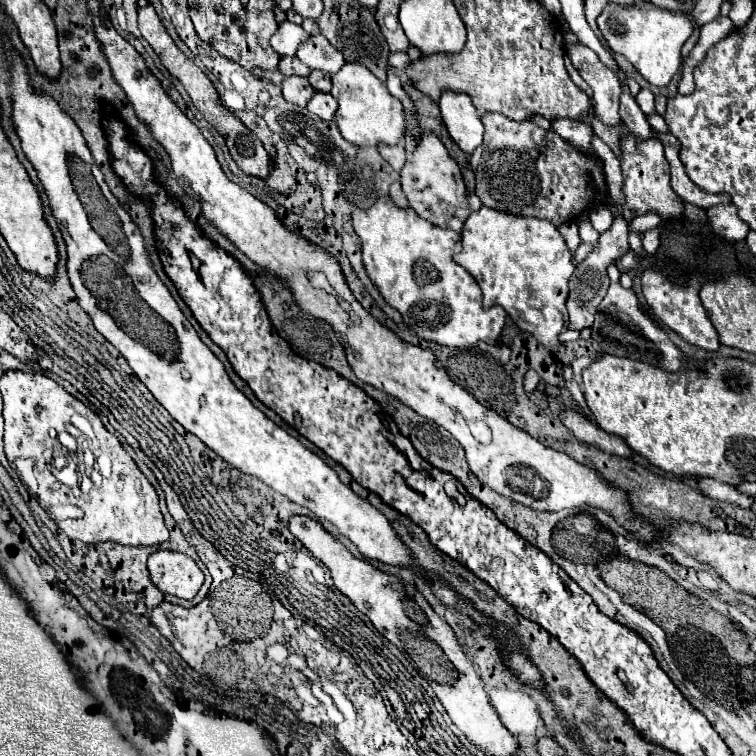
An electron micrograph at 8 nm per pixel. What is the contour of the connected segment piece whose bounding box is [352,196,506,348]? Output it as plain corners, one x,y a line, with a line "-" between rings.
388,196
376,200
376,204
368,210
352,212
352,224
354,232
362,240
362,262
368,278
380,290
384,300
402,314
404,324
412,328
422,340
436,342
448,348
470,348
476,346
478,342
486,344
498,342
502,326
506,322
506,312
500,306
484,308
482,292
480,286
476,284
476,278
452,260
452,256
462,250
462,238
458,232
442,230
436,228
434,224
428,224
428,220
416,216
412,208
406,210
396,208

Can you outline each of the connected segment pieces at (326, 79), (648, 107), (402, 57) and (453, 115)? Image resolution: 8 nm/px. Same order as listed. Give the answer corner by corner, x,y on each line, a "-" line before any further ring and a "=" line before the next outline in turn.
314,70
310,76
308,76
310,84
314,90
318,92
330,92
330,86
332,86
332,80
330,80
330,74
322,72
322,70
=
642,88
640,94
636,96
636,100
638,100
640,110
642,110
646,116
650,116
650,114
656,112
656,108
654,108
654,94
652,94
648,88
=
396,52
396,54
390,54
390,66
396,68
396,70
406,70
410,66
410,58
406,52
=
444,92
440,102
440,114
448,128
448,134
460,150
472,154
484,140
484,126
476,114
474,104
466,94

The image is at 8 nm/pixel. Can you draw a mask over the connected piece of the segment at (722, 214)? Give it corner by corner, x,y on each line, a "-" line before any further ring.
734,204
710,208
708,210
708,218
710,218
714,234
720,236
726,242
744,240
748,230
750,230
748,224
744,224
744,220
740,220
740,216
736,214
736,206

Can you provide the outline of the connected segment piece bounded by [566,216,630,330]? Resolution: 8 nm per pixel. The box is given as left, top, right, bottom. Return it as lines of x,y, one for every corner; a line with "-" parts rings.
618,216
612,224
610,230
606,230
604,234
600,234
600,242
594,248
594,252
588,254
588,258
576,266
572,278
570,278
570,292
568,292
568,300
566,300
566,308
570,314
570,330
584,330
590,328
596,316
596,308
600,304
600,300
604,298
604,292
608,290
608,276
606,276
606,268
622,258
626,252
630,250
628,244
628,226
624,226
624,220

